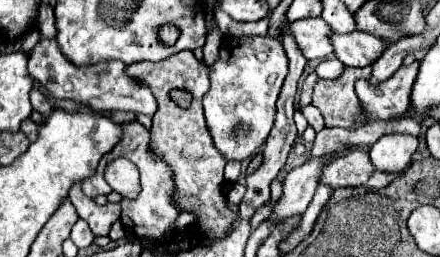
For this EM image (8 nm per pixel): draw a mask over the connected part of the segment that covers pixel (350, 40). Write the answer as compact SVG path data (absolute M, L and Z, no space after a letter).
M364 31L354 33L332 33L332 43L336 49L336 57L346 67L368 67L372 65L386 49L386 41L372 37Z

